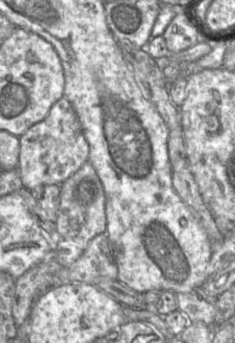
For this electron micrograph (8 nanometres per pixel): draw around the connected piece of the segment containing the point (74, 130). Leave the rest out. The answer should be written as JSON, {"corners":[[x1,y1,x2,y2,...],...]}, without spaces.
{"corners":[[65,96,51,107,47,116,20,137,18,172,23,187,33,190,39,185,61,185,88,161,89,145,80,121]]}

